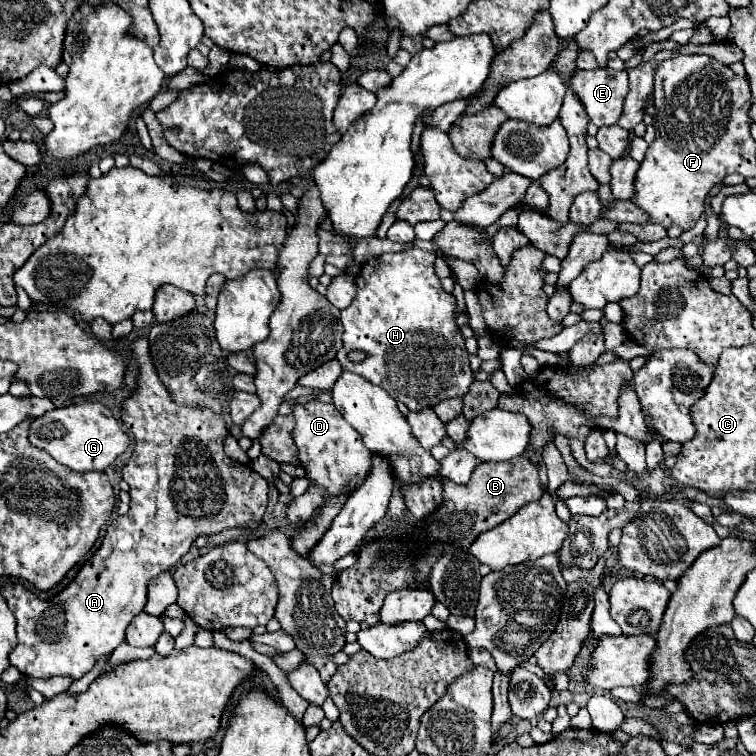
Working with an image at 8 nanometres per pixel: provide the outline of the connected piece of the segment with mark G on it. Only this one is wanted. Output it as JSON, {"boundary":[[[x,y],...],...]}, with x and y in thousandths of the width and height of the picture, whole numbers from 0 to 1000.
{"boundary":[[[107,532],[86,540],[73,540],[46,553],[38,566],[41,590],[65,598],[78,614],[99,624],[136,624],[171,590],[171,577],[157,558],[131,532]]]}

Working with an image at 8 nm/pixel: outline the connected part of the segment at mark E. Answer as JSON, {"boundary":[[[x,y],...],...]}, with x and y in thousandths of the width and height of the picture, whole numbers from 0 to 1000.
{"boundary":[[[763,93],[750,114],[761,122],[787,167],[808,167],[824,148],[832,106],[827,93]]]}

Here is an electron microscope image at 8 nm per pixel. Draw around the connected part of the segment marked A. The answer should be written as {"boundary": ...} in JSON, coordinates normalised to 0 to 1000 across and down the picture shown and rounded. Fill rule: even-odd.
{"boundary":[[[179,447],[173,452],[176,474],[184,479],[184,513],[165,529],[160,553],[168,571],[176,574],[179,595],[171,611],[163,619],[163,635],[171,640],[171,677],[149,688],[136,709],[131,728],[110,746],[99,767],[70,794],[54,796],[28,772],[1,775],[4,791],[12,796],[12,804],[20,807],[22,817],[22,857],[15,862],[15,878],[33,894],[65,897],[65,894],[112,894],[136,865],[147,865],[157,852],[165,849],[165,833],[173,820],[189,810],[194,796],[194,770],[210,757],[224,754],[239,741],[263,709],[290,706],[298,698],[327,698],[332,704],[343,701],[348,693],[348,680],[353,672],[353,635],[343,630],[332,616],[308,611],[295,598],[295,582],[303,577],[300,561],[292,548],[284,548],[274,540],[242,540],[226,529],[226,521],[208,500],[197,471],[194,447]],[[73,802],[83,810],[86,833],[81,839],[81,810],[73,810]]]}

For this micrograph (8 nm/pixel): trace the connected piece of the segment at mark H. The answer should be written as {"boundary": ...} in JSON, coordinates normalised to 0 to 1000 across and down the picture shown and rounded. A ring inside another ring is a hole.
{"boundary":[[[544,328],[536,333],[504,336],[485,344],[470,368],[470,397],[456,410],[451,410],[451,429],[456,434],[456,442],[454,458],[446,466],[446,476],[451,479],[454,489],[470,492],[485,500],[491,508],[504,511],[515,524],[530,529],[546,545],[573,540],[591,526],[615,524],[626,505],[620,468],[615,466],[615,450],[607,439],[607,431],[602,429],[602,392],[591,389],[583,381],[583,370],[573,360],[573,344],[578,339],[575,333]],[[467,463],[483,463],[488,471],[480,479],[470,481],[459,474],[459,468]]]}

